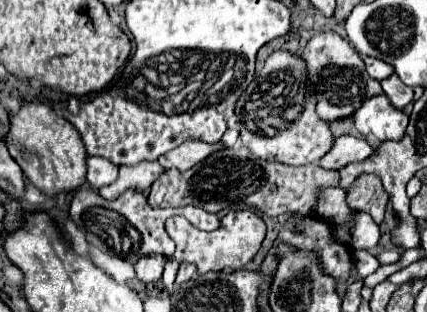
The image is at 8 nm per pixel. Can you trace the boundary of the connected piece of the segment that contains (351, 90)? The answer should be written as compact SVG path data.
M333 31L315 35L307 43L307 47L303 49L301 55L307 61L309 79L315 87L317 113L321 115L321 119L325 119L329 123L353 115L367 97L373 97L383 91L381 83L367 75L361 55L341 35L337 35Z

